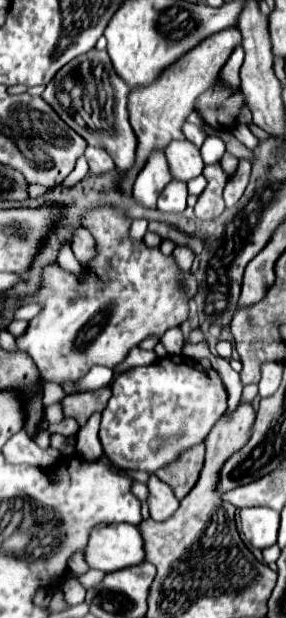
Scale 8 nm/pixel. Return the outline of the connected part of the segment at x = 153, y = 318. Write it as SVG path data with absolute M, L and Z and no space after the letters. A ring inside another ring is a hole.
M94 207L82 217L82 227L88 229L96 241L96 257L82 265L82 275L78 277L70 271L64 271L58 263L50 263L42 271L38 291L20 297L18 307L36 303L40 305L40 313L28 321L28 329L16 339L16 346L32 357L44 381L78 381L94 365L112 369L122 363L130 349L146 337L162 337L166 329L178 327L188 319L188 301L198 291L194 273L182 271L174 255L164 255L160 247L148 247L144 241L132 239L130 225L132 219L118 207Z

